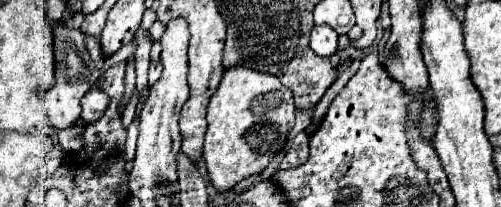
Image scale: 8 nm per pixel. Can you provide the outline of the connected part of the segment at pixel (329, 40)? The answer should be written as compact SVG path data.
M314 26L310 32L310 48L320 56L330 56L336 52L338 34L330 26Z

